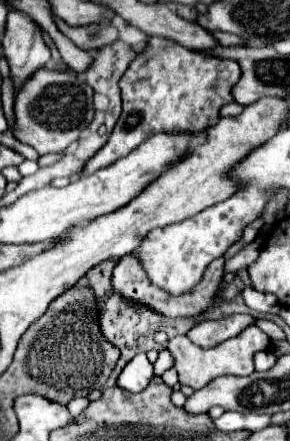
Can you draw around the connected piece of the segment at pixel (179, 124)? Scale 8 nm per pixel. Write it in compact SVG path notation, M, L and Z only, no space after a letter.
M150 37L146 49L130 63L128 71L120 79L120 89L122 89L122 115L108 139L108 143L86 163L84 173L80 175L90 175L96 169L112 165L116 159L126 157L132 149L136 149L144 139L156 133L172 133L172 131L194 131L200 133L208 127L210 117L218 117L220 107L226 103L232 103L232 87L240 79L240 67L232 59L220 59L206 55L202 51L192 51L186 49L178 43L172 43L170 39L164 37Z

